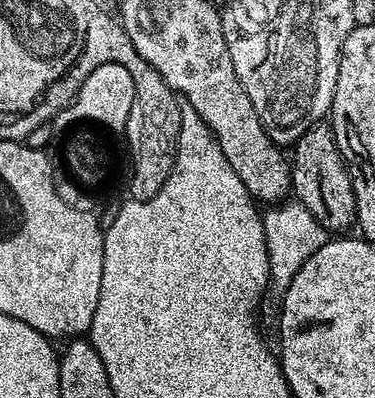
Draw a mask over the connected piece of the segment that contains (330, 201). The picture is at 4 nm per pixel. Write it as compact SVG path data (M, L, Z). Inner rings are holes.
M329 121L317 122L304 136L293 143L294 158L290 162L290 189L293 197L316 216L318 223L328 232L346 232L355 225L358 217L354 181L350 178L350 168L342 159L336 144L334 129Z

